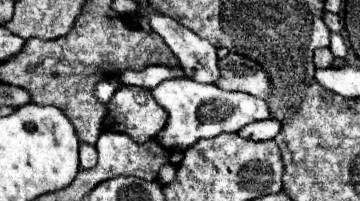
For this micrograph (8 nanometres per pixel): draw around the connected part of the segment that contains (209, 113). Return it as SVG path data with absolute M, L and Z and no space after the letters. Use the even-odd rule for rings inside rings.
M148 66L142 72L122 72L120 74L122 84L152 88L156 102L170 114L164 130L156 136L156 142L164 144L164 148L186 150L200 138L212 138L222 132L238 132L246 124L270 118L268 104L256 96L248 96L246 92L228 92L214 84L200 84L196 80L188 80L182 76L184 76L184 70L180 66L178 68Z

